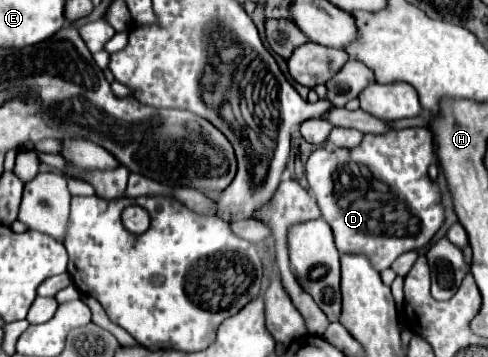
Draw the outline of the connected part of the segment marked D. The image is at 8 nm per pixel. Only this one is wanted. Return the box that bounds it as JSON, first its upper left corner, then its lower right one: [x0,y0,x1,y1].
[306,127,444,271]

